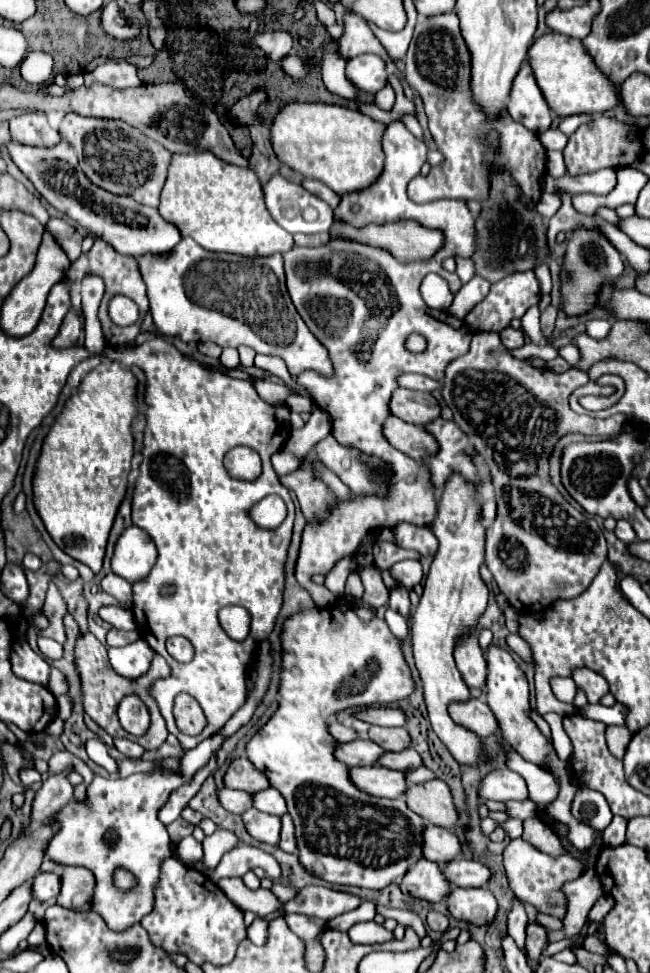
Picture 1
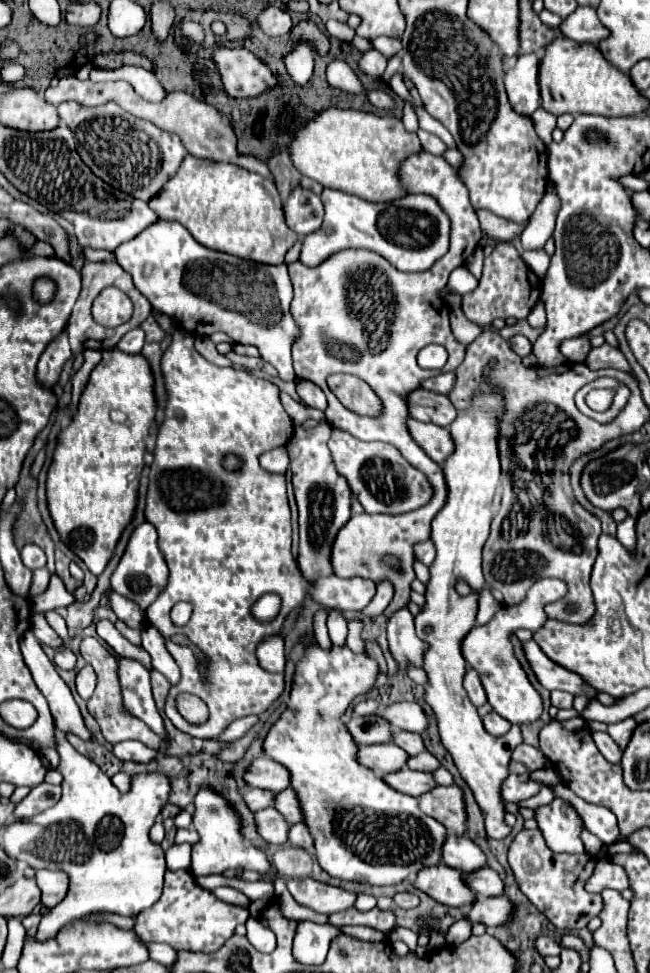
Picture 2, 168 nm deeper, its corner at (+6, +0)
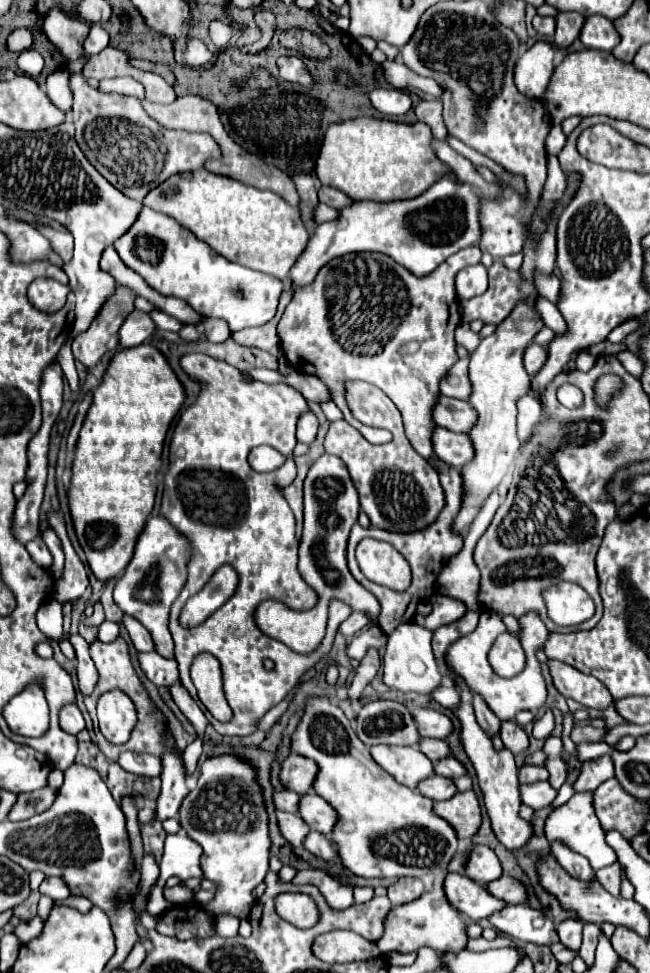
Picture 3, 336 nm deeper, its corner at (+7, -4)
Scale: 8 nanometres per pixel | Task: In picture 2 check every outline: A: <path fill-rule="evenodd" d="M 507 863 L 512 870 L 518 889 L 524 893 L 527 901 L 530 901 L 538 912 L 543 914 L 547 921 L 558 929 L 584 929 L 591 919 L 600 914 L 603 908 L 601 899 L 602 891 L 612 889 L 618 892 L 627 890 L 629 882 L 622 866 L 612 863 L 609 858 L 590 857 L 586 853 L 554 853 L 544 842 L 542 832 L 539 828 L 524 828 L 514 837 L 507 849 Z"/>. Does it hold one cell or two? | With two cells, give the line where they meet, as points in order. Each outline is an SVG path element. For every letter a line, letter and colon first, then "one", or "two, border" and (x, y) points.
A: two, border (596, 859), (594, 868), (586, 879), (584, 888), (589, 892), (600, 895)

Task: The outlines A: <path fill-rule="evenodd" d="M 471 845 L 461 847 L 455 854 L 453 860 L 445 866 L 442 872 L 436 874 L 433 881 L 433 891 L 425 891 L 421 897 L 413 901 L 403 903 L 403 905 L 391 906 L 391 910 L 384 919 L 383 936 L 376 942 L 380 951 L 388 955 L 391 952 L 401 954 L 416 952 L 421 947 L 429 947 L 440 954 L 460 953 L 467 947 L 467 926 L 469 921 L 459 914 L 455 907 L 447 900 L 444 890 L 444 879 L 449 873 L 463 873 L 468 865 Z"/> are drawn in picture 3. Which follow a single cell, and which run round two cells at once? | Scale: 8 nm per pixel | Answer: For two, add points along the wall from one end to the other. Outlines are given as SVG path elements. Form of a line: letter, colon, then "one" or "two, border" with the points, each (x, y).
A: one

